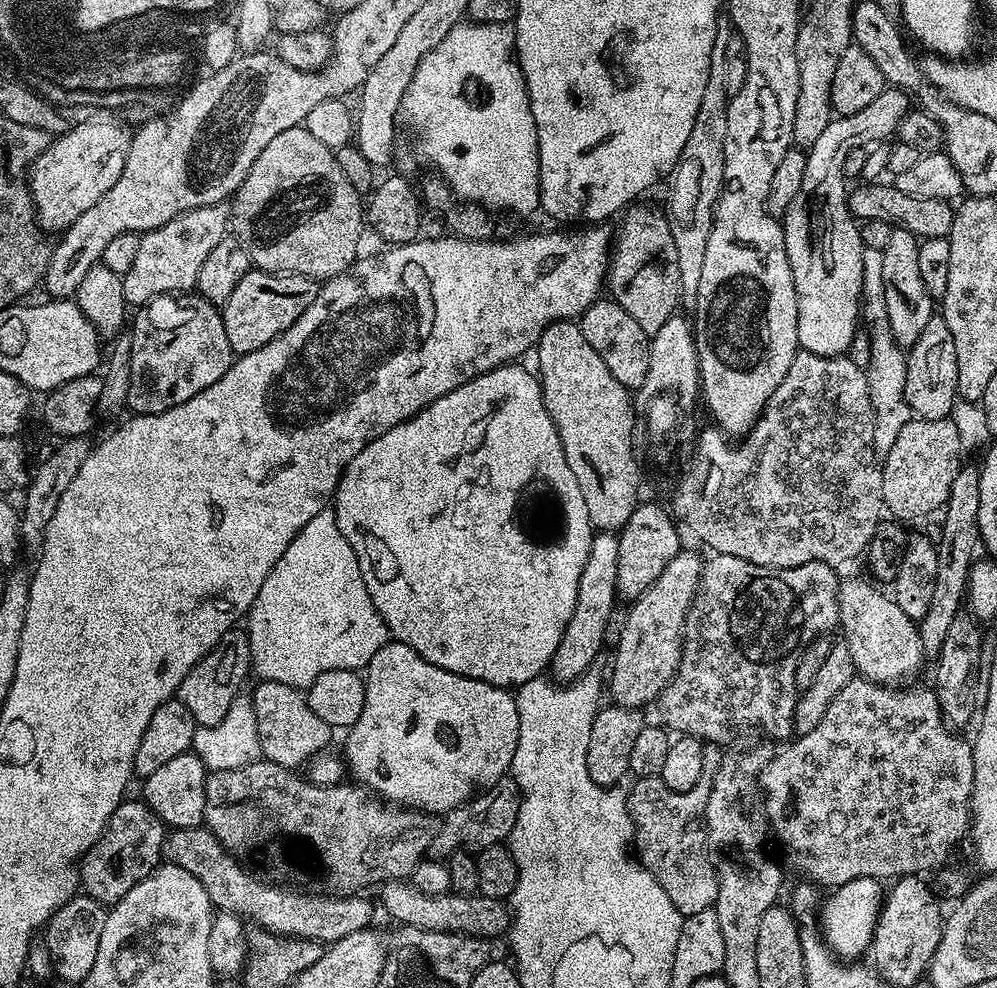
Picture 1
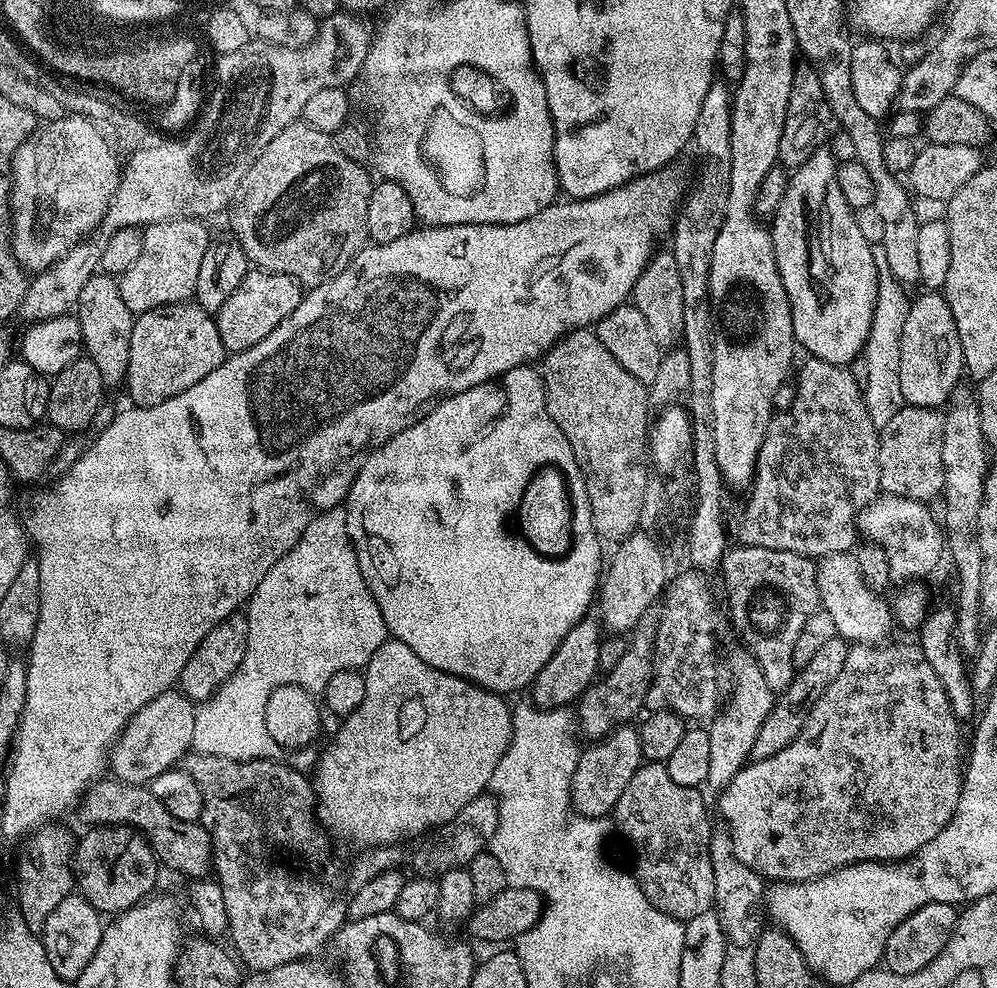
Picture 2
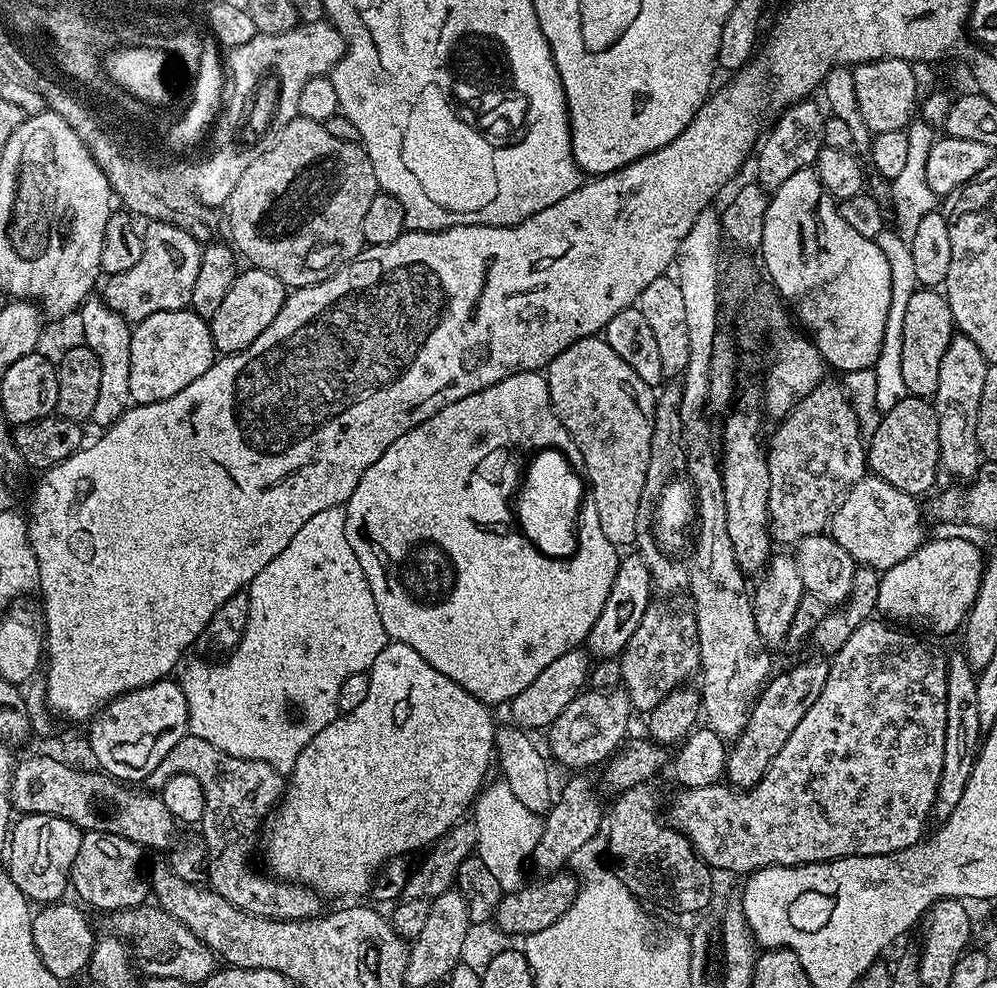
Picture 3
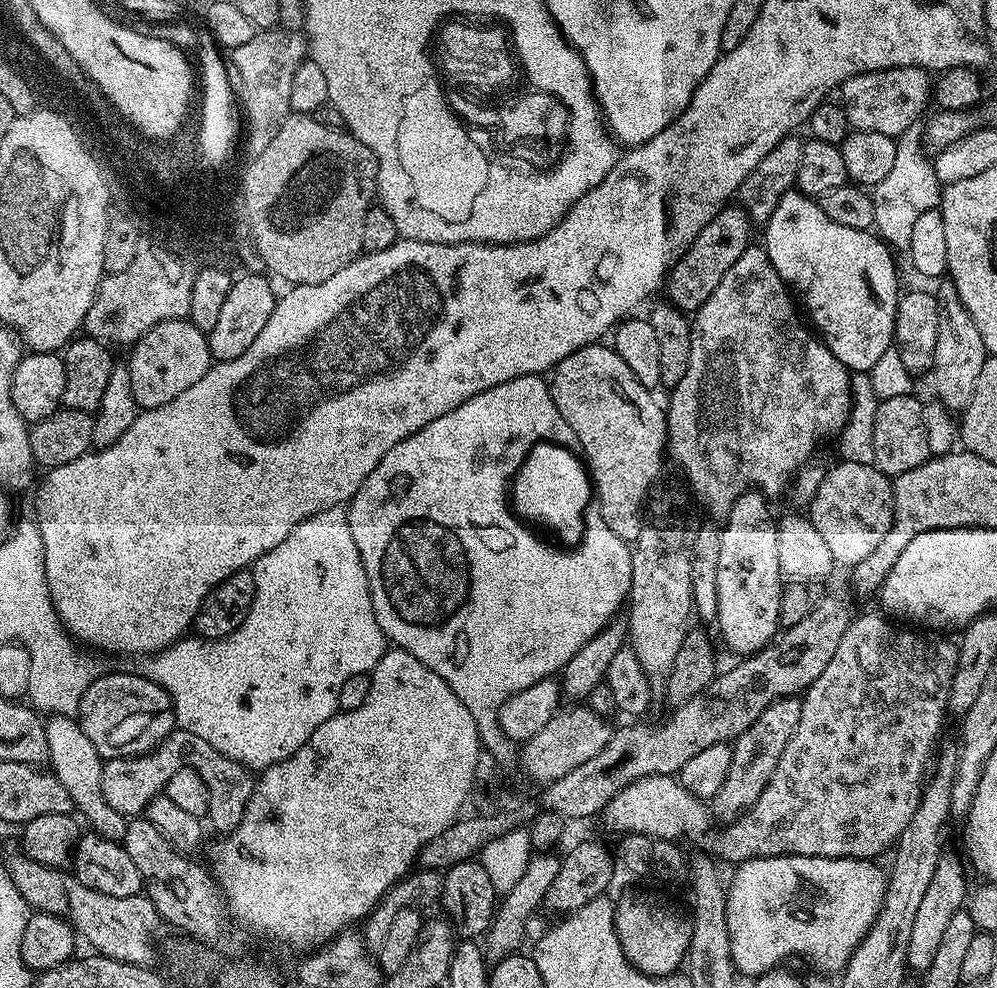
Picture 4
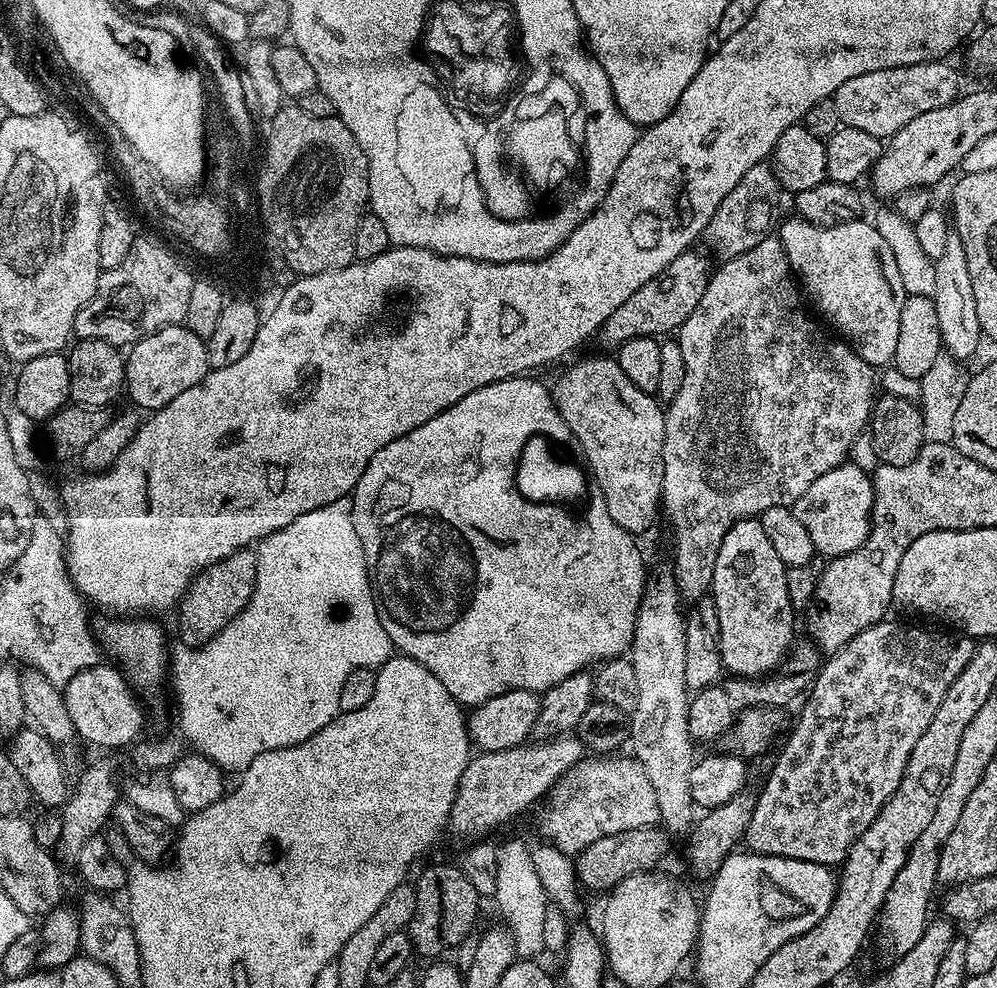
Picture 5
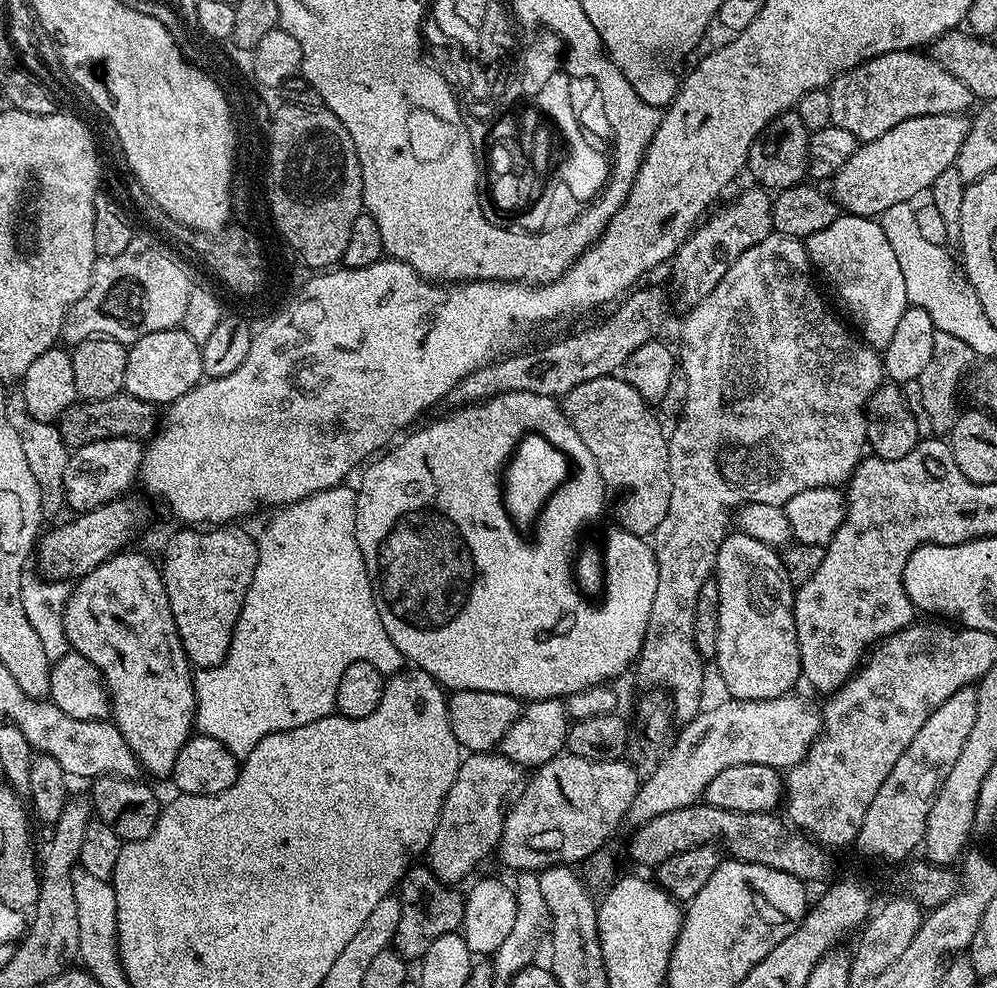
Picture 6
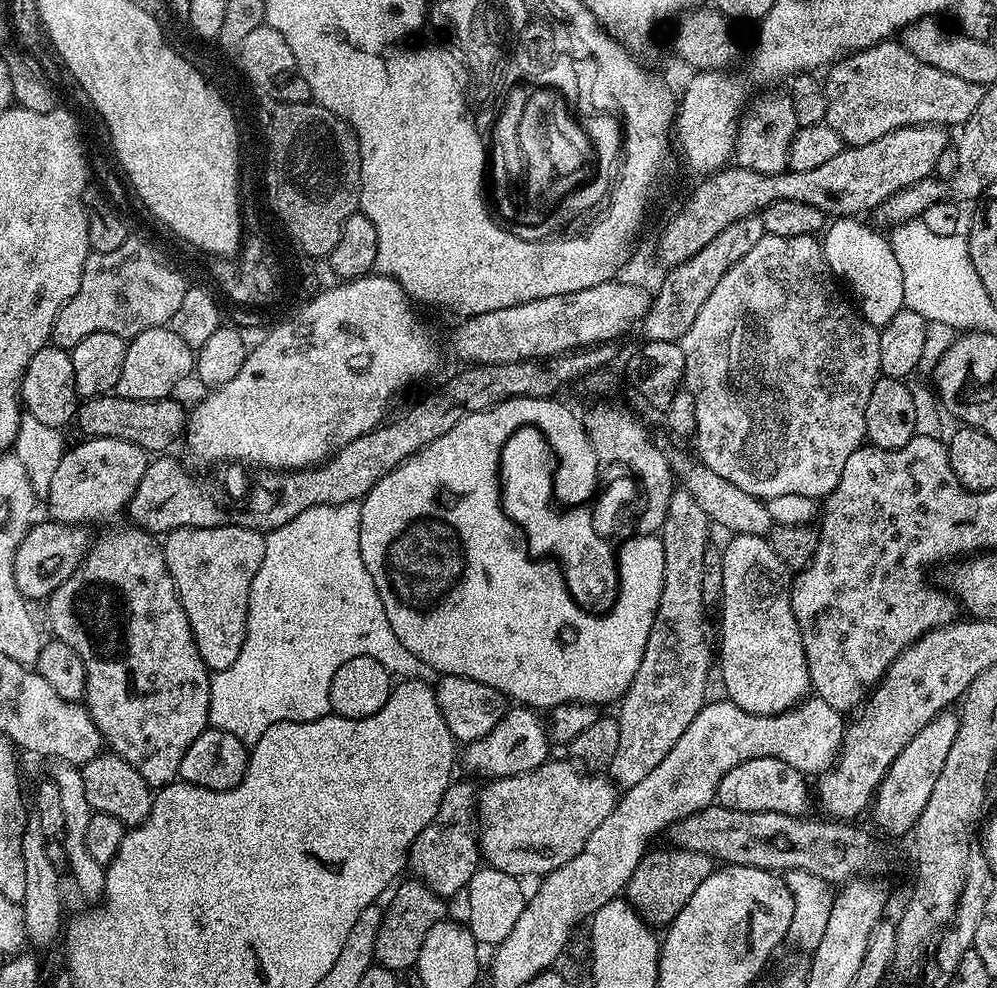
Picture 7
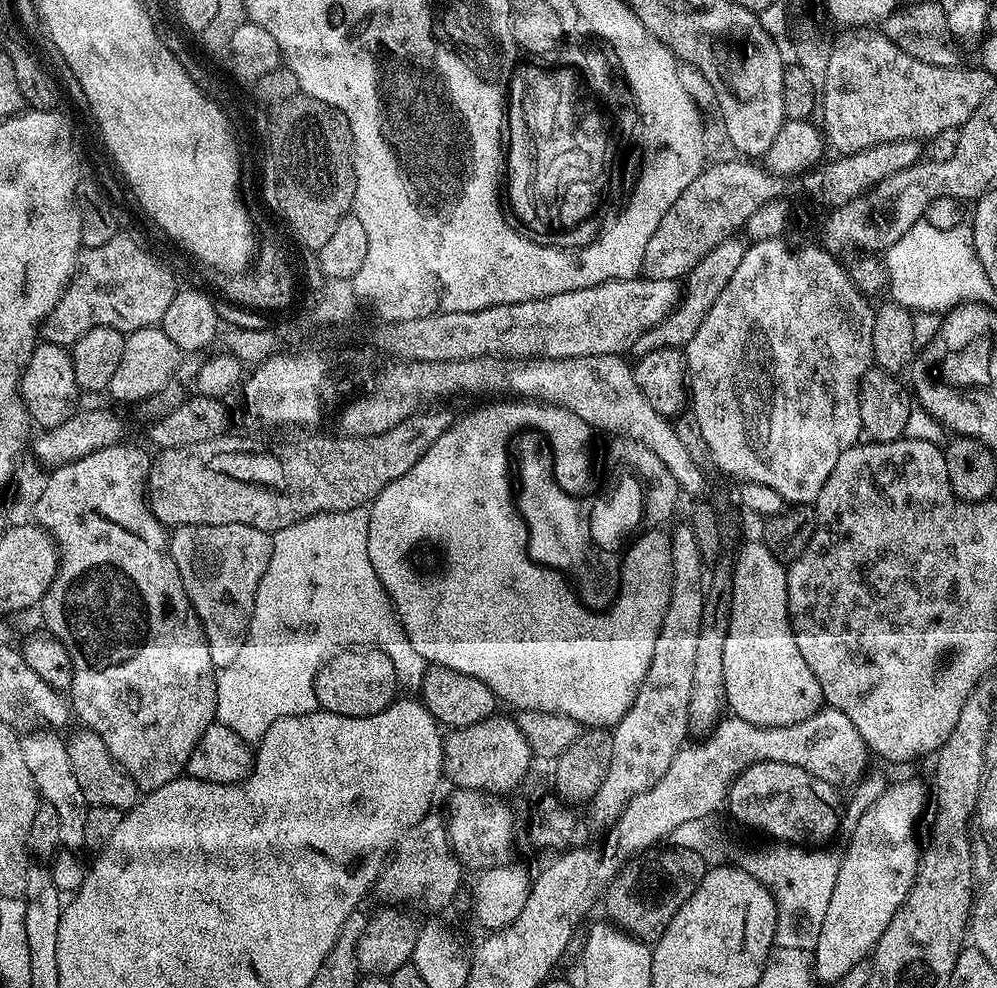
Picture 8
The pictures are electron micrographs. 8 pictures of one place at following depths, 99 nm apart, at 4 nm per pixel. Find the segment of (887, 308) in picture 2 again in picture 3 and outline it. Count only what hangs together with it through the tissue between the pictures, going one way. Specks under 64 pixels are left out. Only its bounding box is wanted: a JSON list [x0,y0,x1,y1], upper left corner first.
[875,226,918,414]

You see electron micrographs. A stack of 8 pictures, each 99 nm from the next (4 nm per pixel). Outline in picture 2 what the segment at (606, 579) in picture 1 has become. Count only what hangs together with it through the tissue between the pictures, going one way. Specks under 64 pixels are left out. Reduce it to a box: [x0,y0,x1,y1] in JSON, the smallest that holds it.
[530,615,602,708]

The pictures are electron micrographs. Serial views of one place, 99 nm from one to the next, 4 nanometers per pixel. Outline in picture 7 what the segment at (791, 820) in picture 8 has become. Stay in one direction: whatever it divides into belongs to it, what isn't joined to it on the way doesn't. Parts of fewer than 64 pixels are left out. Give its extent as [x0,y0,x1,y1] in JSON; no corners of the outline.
[715,758,810,817]

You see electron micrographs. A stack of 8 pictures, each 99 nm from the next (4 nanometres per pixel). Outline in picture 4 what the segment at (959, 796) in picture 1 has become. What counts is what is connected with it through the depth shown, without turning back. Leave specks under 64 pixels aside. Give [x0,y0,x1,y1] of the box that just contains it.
[602,616,958,866]

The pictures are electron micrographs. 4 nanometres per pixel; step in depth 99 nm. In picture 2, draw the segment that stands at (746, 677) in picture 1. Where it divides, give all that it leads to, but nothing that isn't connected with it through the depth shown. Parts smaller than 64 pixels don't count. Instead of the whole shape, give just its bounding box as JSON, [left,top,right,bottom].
[646,546,820,722]

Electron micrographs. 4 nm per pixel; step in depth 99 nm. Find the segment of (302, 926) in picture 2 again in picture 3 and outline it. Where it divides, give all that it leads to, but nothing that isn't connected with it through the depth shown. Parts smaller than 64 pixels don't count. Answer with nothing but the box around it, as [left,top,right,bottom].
[146,734,322,920]

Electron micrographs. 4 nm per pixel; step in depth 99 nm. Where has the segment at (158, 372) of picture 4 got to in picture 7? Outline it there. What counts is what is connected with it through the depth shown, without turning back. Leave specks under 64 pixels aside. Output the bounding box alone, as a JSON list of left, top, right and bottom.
[115,326,196,400]

